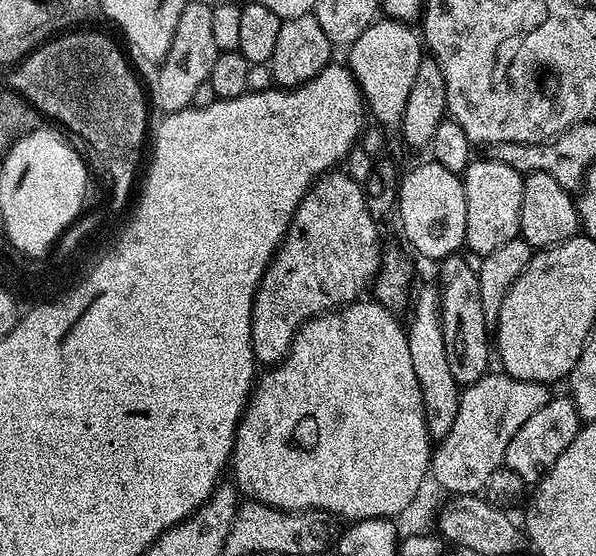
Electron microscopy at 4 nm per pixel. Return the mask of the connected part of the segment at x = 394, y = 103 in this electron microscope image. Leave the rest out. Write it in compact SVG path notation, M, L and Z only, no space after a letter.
M379 18L371 27L356 39L355 43L348 45L346 65L357 80L361 88L362 97L374 123L386 130L395 130L400 127L403 111L406 110L408 95L411 94L412 83L419 74L419 64L425 58L425 48L420 33L406 21L392 18Z

